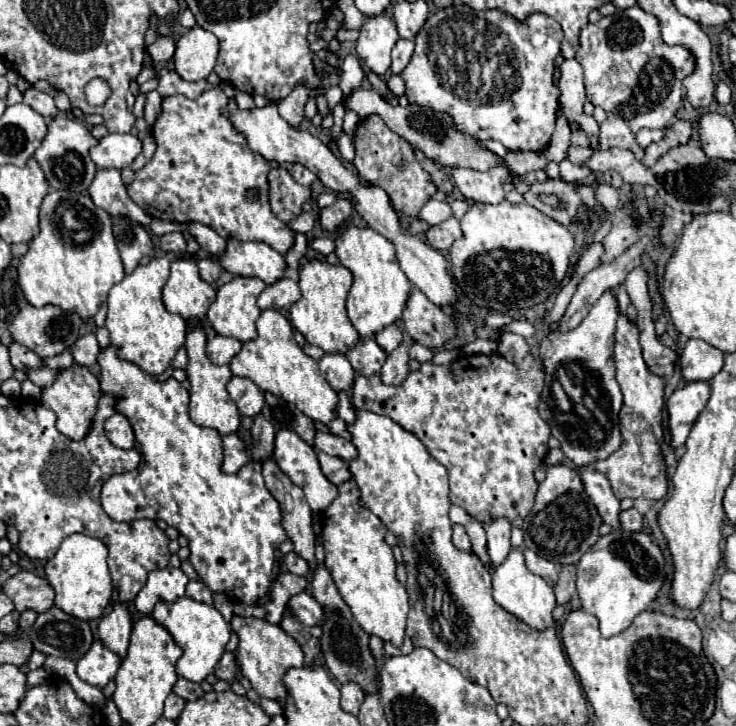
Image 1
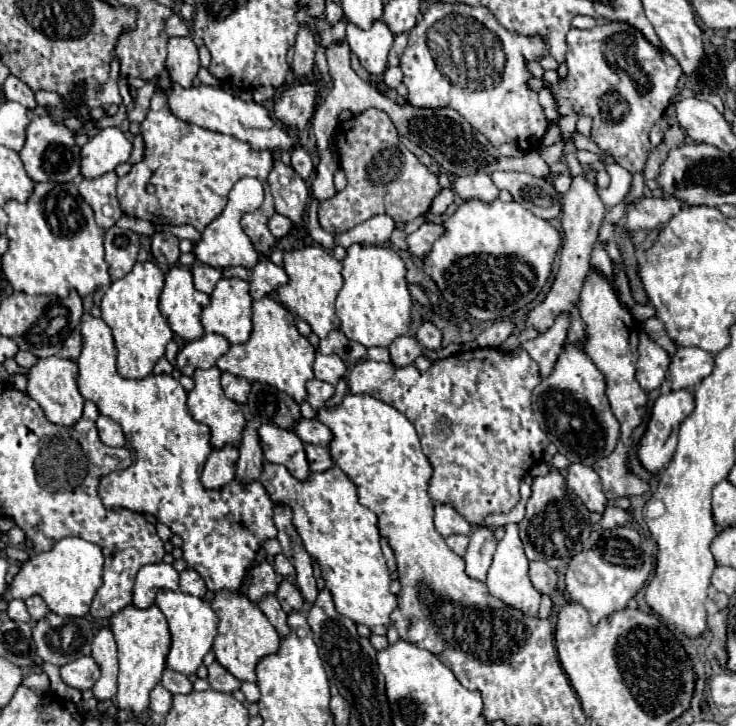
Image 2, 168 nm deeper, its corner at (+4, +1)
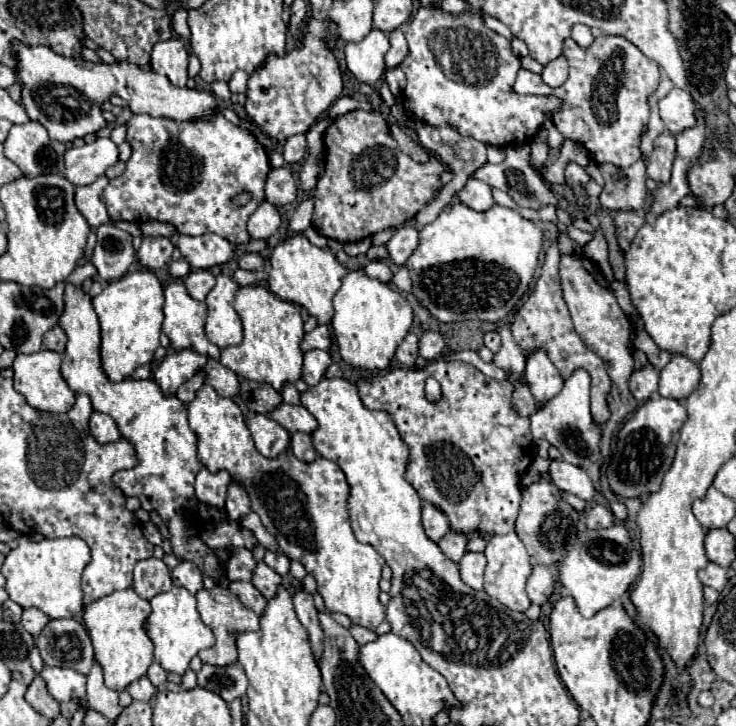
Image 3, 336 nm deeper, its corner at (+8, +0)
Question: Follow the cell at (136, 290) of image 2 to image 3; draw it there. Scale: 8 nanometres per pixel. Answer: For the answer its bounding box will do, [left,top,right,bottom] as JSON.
[93,271,163,381]

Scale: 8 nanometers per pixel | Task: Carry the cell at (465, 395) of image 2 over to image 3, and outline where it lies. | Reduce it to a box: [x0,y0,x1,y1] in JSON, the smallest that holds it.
[357,361,535,535]

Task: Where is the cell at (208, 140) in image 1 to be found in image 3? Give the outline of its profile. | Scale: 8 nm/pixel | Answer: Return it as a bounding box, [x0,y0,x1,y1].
[105,113,271,243]

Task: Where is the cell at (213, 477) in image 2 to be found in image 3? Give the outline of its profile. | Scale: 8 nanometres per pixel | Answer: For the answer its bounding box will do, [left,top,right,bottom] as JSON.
[195,467,231,509]

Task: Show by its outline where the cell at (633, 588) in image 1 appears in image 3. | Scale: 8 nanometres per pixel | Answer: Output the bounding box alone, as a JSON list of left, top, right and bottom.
[559,525,641,617]

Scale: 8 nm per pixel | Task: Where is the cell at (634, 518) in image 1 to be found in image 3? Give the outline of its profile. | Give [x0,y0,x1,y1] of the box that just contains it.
[585,505,613,529]

